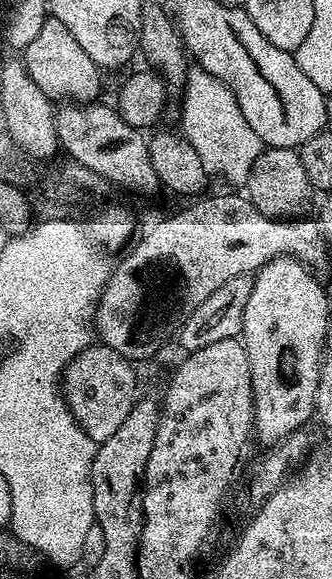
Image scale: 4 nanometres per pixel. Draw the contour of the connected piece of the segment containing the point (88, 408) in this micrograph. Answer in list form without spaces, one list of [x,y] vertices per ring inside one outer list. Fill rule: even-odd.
[[[92,345],[73,357],[73,361],[69,361],[64,369],[61,376],[63,400],[83,432],[95,444],[109,441],[109,437],[113,437],[113,433],[121,429],[125,417],[129,417],[141,391],[139,379],[135,376],[135,367],[136,364],[121,357],[121,353],[102,345]]]

